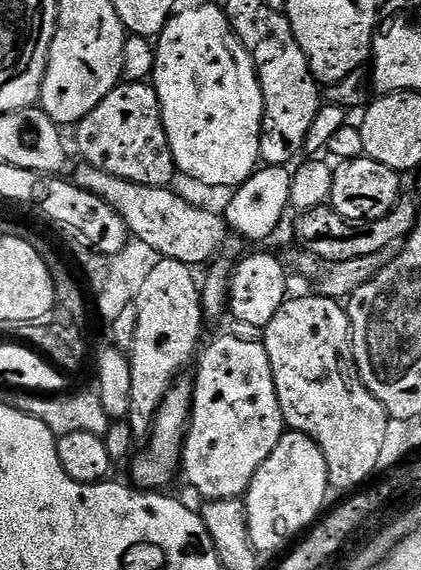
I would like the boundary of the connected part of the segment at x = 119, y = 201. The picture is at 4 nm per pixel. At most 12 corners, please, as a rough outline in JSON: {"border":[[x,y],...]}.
{"border":[[85,162],[74,184],[116,210],[135,241],[206,264],[232,233],[169,187]]}

